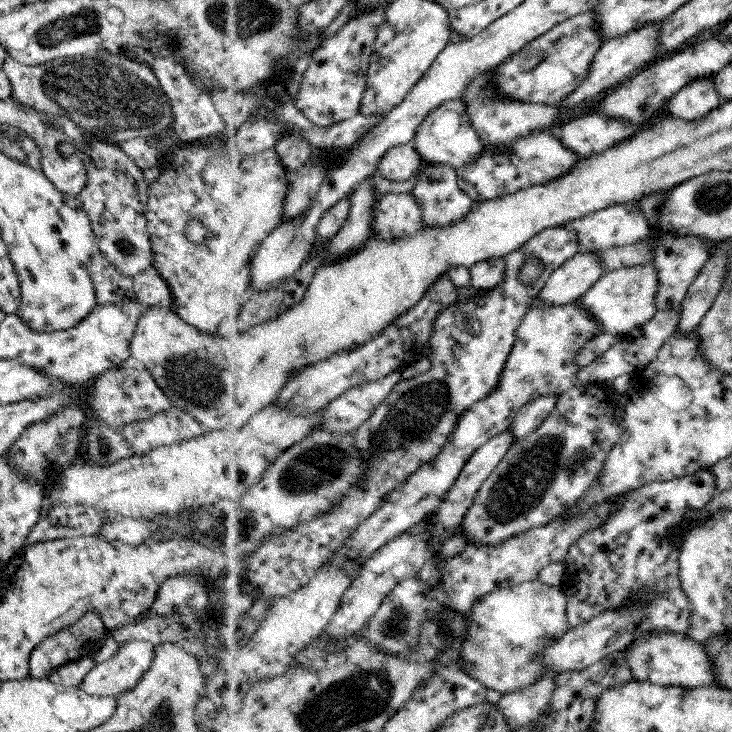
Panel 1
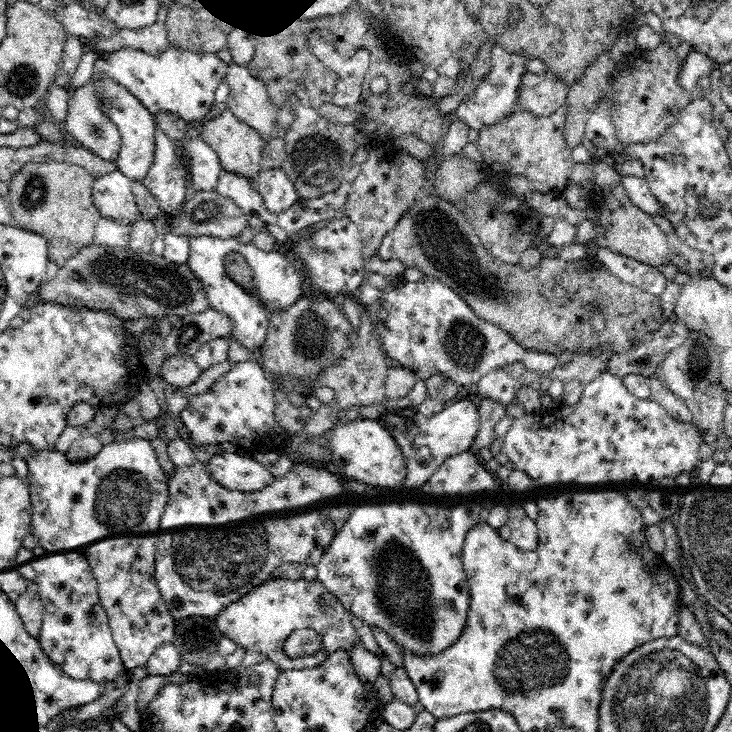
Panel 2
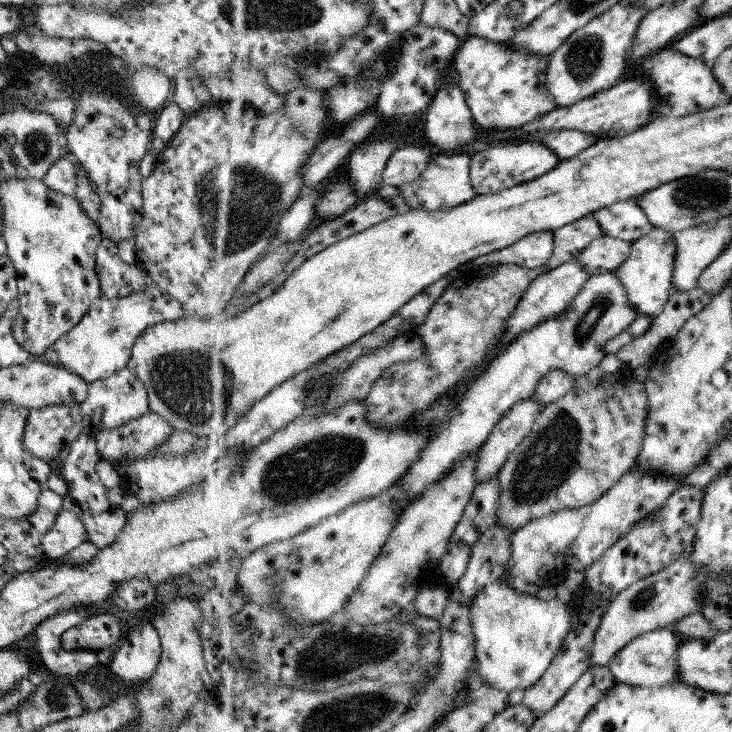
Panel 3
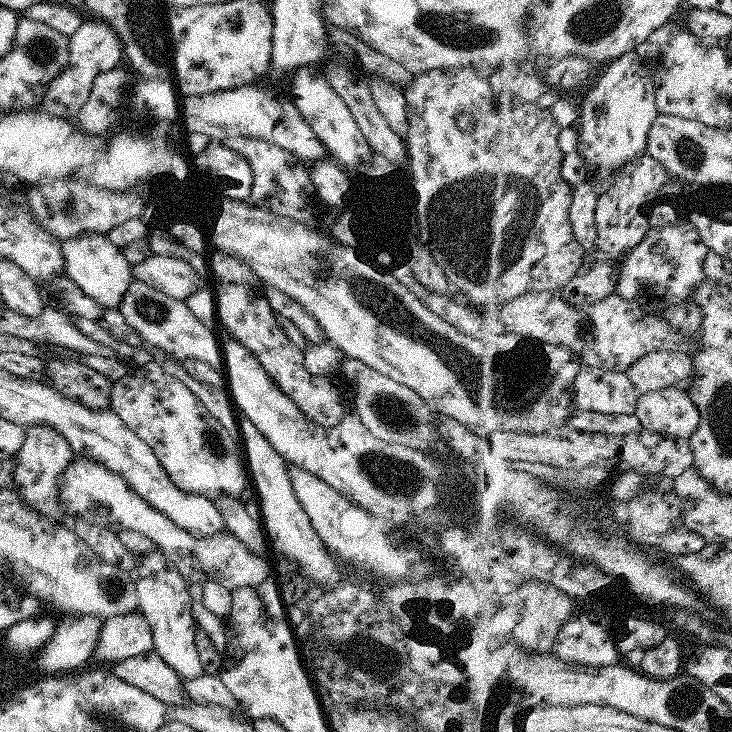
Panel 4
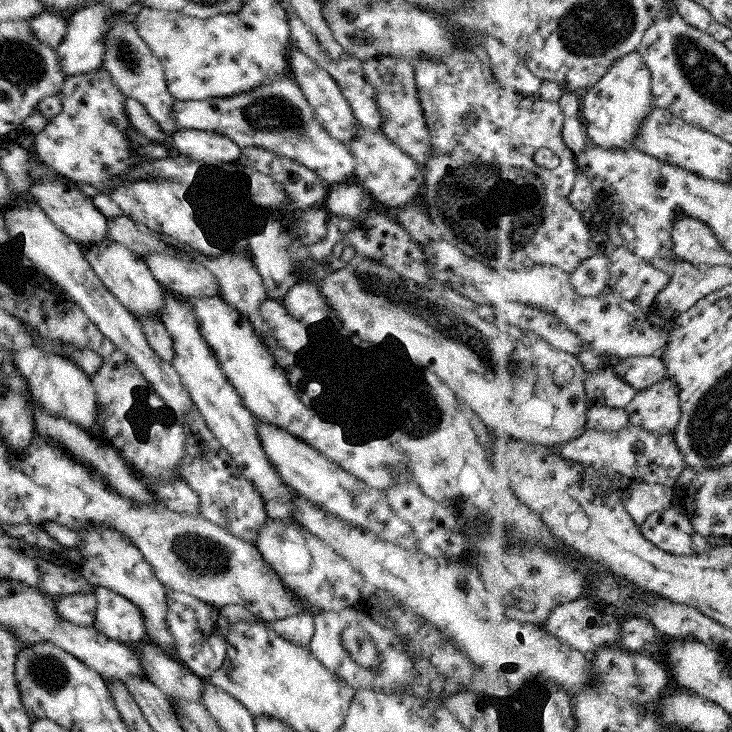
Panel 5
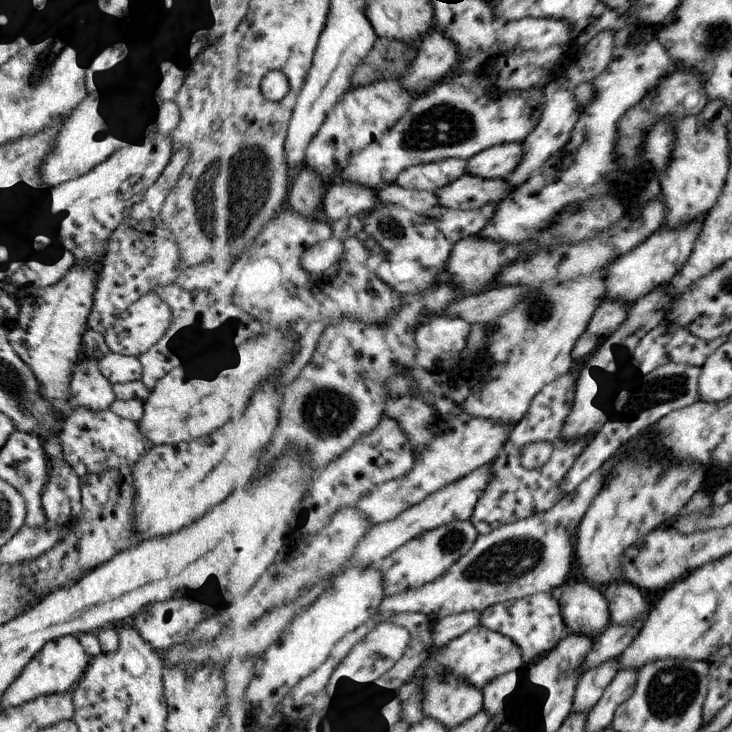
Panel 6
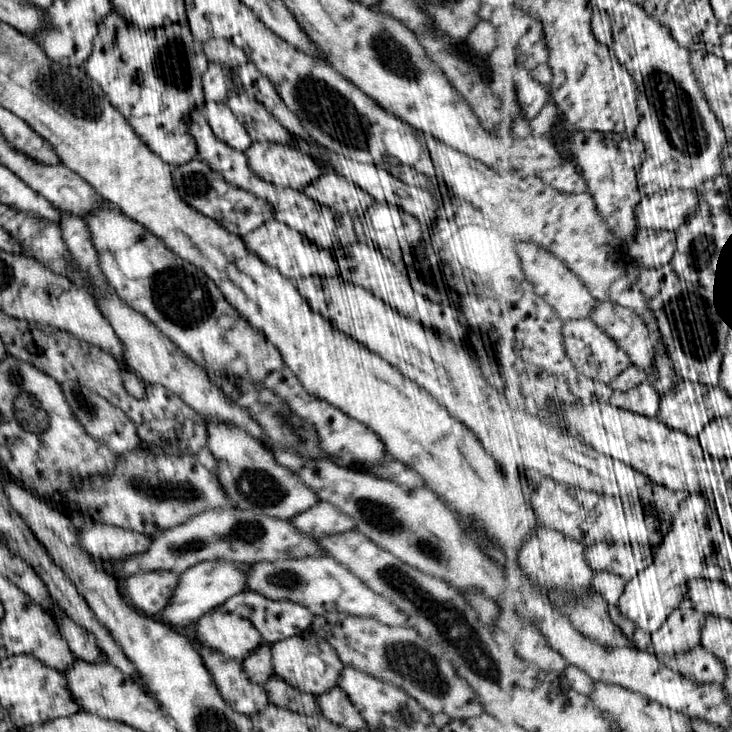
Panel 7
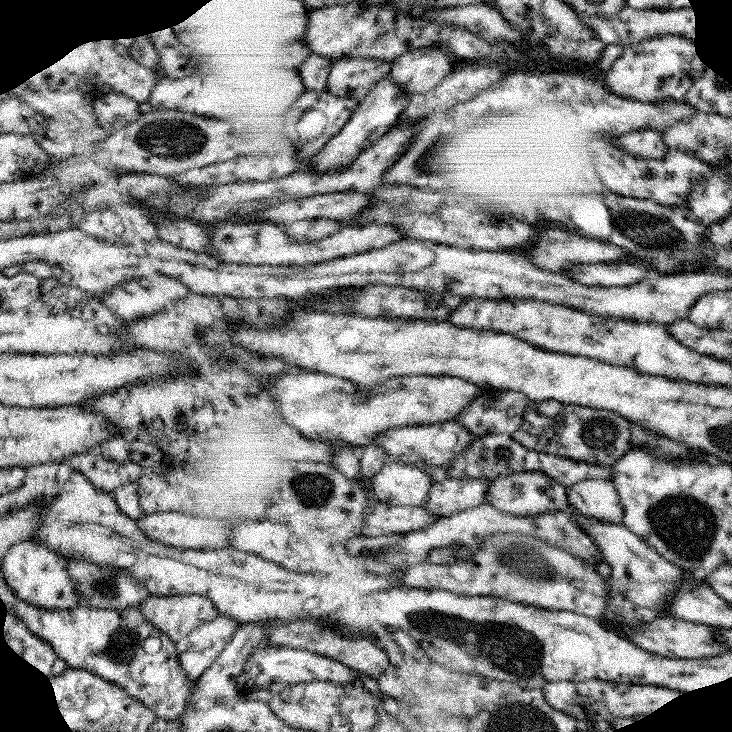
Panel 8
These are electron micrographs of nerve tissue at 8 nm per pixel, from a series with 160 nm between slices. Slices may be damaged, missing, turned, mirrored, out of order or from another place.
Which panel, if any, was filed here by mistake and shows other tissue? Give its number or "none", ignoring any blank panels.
2

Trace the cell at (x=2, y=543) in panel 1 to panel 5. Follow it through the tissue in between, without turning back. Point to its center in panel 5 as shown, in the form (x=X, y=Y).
(x=727, y=399)

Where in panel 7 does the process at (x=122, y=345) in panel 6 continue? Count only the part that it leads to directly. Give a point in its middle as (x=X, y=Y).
(x=554, y=283)

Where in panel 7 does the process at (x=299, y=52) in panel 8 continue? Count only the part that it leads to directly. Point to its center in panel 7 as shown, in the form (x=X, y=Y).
(x=280, y=696)

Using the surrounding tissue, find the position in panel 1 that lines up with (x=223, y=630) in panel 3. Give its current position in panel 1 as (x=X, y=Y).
(x=228, y=626)

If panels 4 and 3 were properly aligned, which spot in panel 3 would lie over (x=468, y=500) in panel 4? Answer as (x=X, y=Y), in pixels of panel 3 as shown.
(x=235, y=505)

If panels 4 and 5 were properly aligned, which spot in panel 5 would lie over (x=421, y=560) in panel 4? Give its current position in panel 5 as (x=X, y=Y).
(x=437, y=552)

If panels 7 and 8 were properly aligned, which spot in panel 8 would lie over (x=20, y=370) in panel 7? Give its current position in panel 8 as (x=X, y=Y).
(x=647, y=182)

